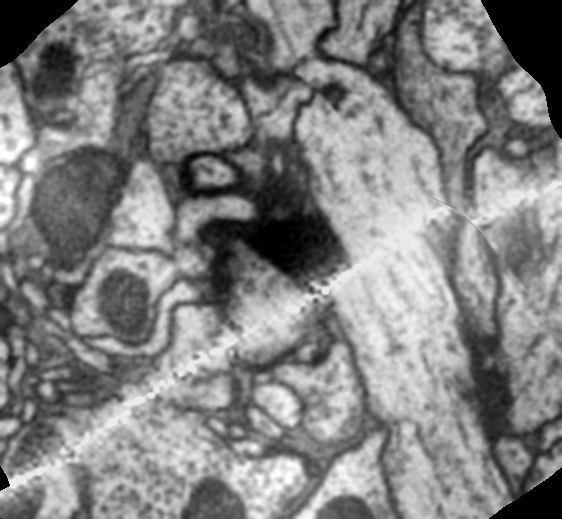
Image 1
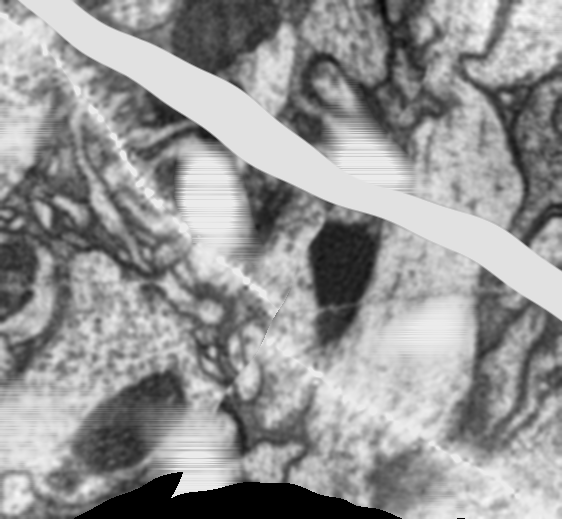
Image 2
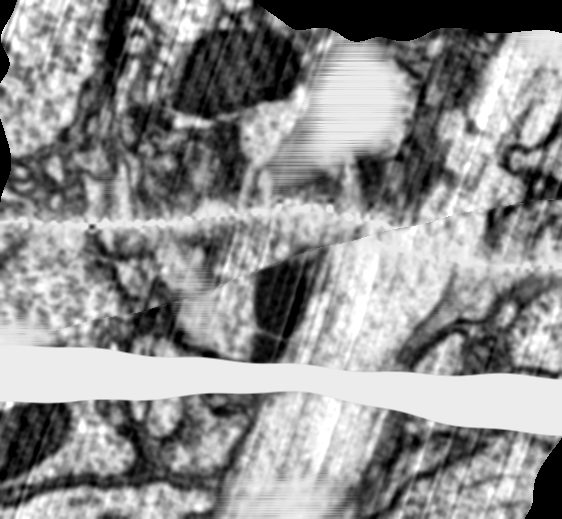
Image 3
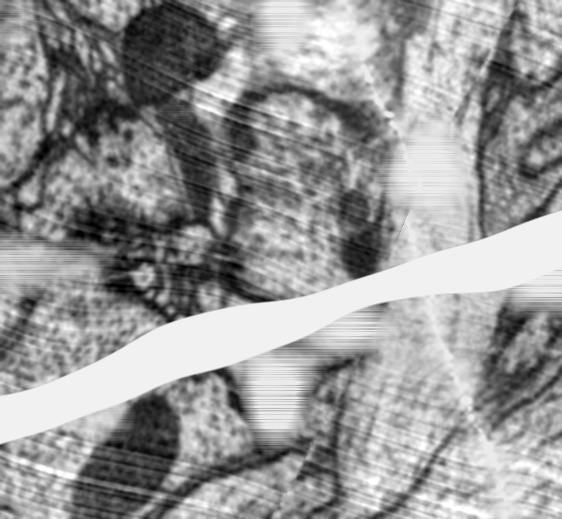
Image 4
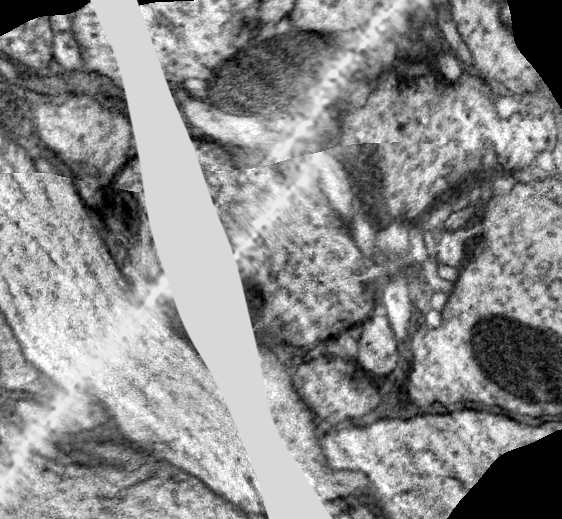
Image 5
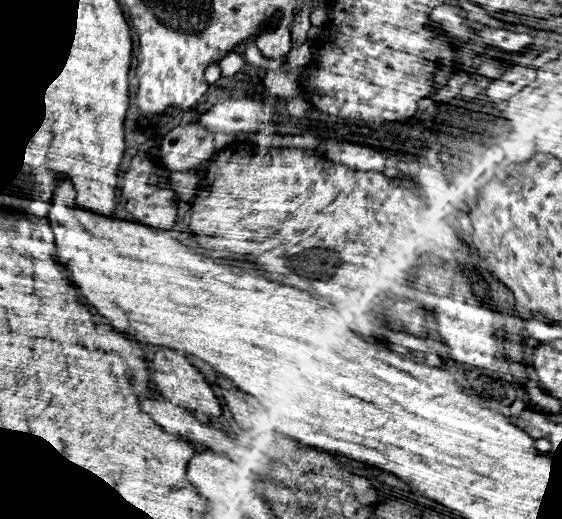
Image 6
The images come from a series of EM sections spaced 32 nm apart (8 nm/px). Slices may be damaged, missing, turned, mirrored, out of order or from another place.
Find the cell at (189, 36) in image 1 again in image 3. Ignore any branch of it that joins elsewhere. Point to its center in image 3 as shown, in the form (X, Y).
(435, 44)

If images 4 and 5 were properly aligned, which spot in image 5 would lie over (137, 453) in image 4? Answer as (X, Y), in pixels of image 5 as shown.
(515, 355)

